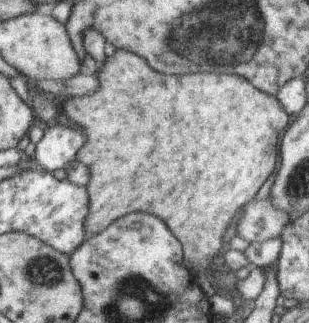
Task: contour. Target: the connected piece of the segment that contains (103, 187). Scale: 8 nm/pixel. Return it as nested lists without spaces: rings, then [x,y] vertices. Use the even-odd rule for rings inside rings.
[[[117,49],[113,56],[106,56],[104,63],[99,66],[97,71],[98,82],[100,88],[94,94],[86,94],[86,96],[70,97],[62,105],[62,115],[66,116],[69,121],[80,126],[86,134],[86,144],[77,152],[77,159],[75,162],[84,164],[90,172],[90,182],[87,188],[88,213],[86,220],[84,220],[84,230],[88,234],[98,234],[104,228],[108,228],[114,220],[130,214],[130,212],[150,212],[156,214],[160,218],[164,218],[164,224],[174,232],[174,236],[180,240],[180,244],[184,246],[184,265],[186,269],[193,273],[194,281],[198,284],[208,284],[208,280],[204,280],[204,270],[208,268],[208,264],[214,256],[217,256],[222,248],[222,241],[227,237],[226,232],[230,226],[230,222],[236,214],[239,213],[242,206],[246,206],[250,200],[253,200],[262,185],[276,166],[276,158],[278,158],[278,140],[280,134],[286,130],[288,122],[293,117],[290,116],[283,108],[277,97],[266,94],[264,91],[252,86],[250,81],[244,80],[242,76],[228,76],[228,74],[214,74],[214,72],[202,72],[202,74],[192,74],[192,76],[166,76],[166,74],[158,74],[154,72],[146,60],[138,54],[128,52],[128,50]]]

